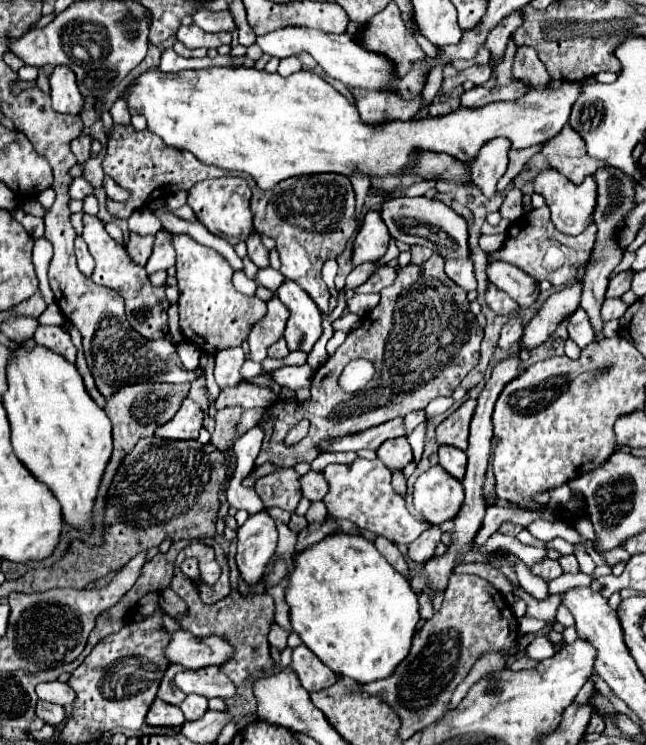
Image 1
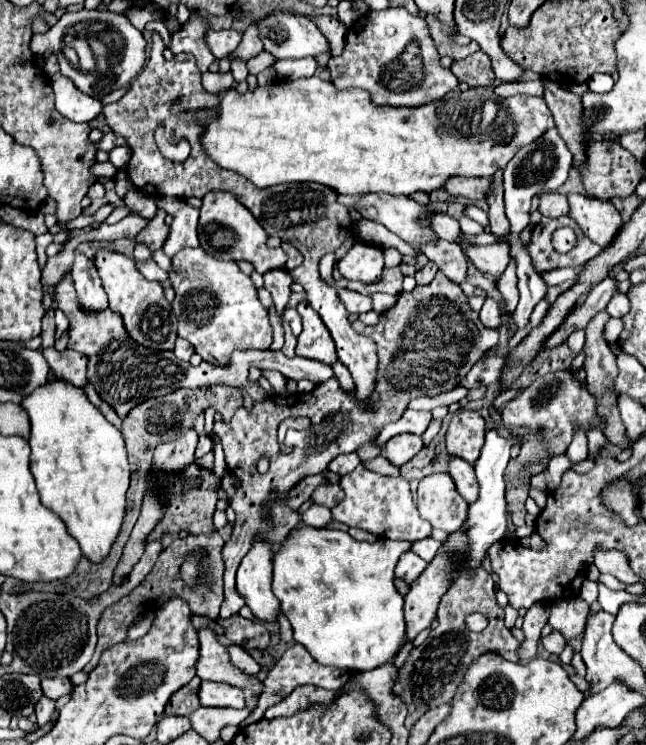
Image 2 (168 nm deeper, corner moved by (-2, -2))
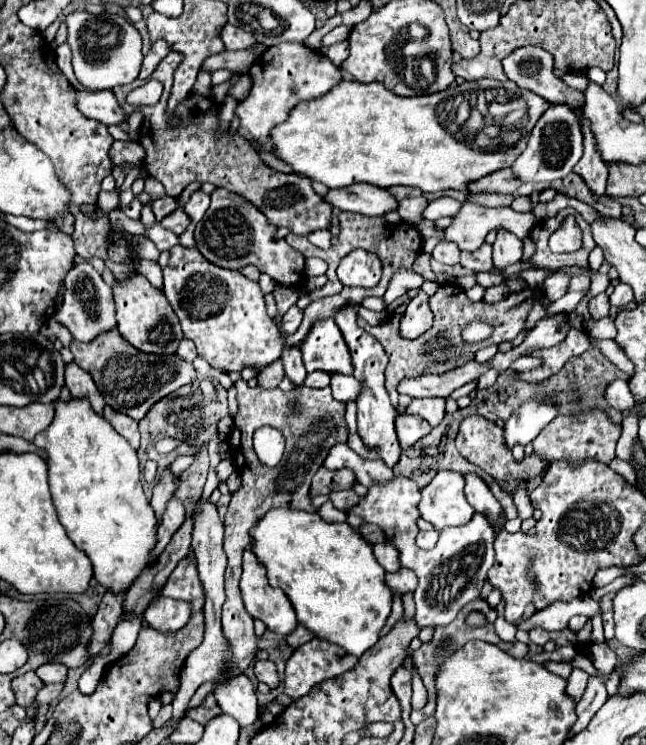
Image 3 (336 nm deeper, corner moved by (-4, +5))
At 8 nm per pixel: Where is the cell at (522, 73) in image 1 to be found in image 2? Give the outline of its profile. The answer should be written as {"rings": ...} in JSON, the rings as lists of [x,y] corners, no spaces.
{"rings":[[[544,80],[544,100],[554,116],[562,140],[574,154],[574,164],[580,166],[584,162],[584,142],[586,142],[582,136],[586,128],[582,126],[580,96],[576,96],[574,92],[566,92],[560,84]]]}

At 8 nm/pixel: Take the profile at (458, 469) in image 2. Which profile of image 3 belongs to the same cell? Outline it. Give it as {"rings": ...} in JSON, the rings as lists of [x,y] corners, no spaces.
{"rings":[[[468,473],[466,475],[466,487],[464,487],[464,491],[466,491],[466,499],[474,507],[474,511],[490,517],[494,521],[494,525],[498,525],[498,531],[502,531],[502,527],[500,527],[502,505],[494,499],[494,495],[488,489],[488,485],[478,475]]]}

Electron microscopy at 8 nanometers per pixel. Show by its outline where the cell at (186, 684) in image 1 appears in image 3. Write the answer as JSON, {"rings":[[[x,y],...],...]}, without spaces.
{"rings":[[[238,675],[226,685],[218,685],[214,689],[214,697],[220,709],[232,715],[242,727],[252,725],[258,719],[258,699],[256,687],[250,683],[246,675]]]}

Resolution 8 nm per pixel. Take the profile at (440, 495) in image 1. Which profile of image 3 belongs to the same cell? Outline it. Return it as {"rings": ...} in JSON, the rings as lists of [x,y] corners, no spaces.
{"rings":[[[440,471],[424,489],[420,499],[420,515],[432,523],[436,531],[446,527],[460,527],[474,515],[472,505],[464,497],[464,475],[454,471]]]}

